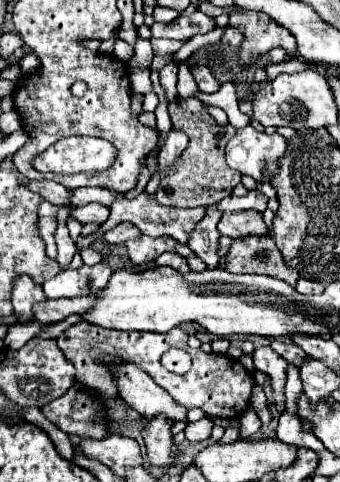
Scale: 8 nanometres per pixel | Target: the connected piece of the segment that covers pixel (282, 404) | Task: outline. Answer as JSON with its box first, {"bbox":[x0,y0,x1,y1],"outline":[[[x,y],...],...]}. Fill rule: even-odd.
{"bbox":[252,346,286,412],"outline":[[[262,346],[256,348],[252,354],[254,366],[256,370],[268,374],[272,378],[270,386],[274,392],[274,406],[278,408],[278,412],[286,410],[286,396],[284,396],[284,384],[286,384],[286,360],[282,356],[278,356],[272,348]]]}

